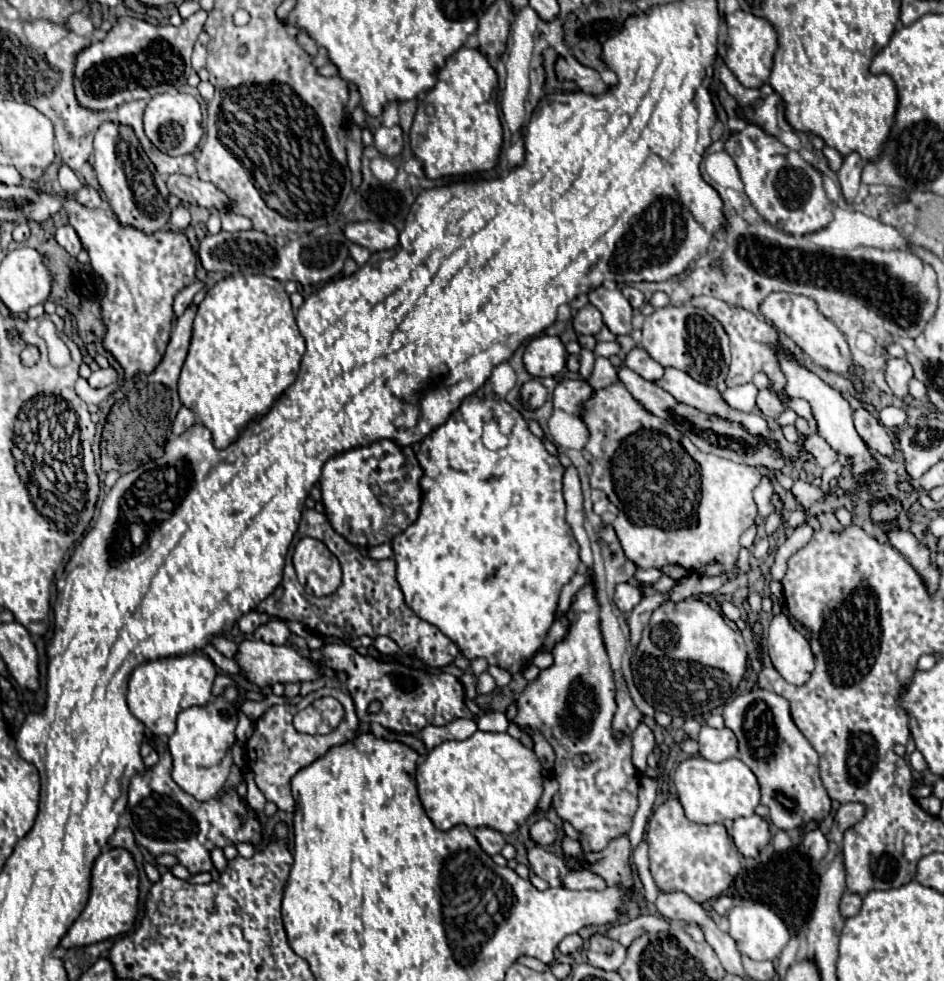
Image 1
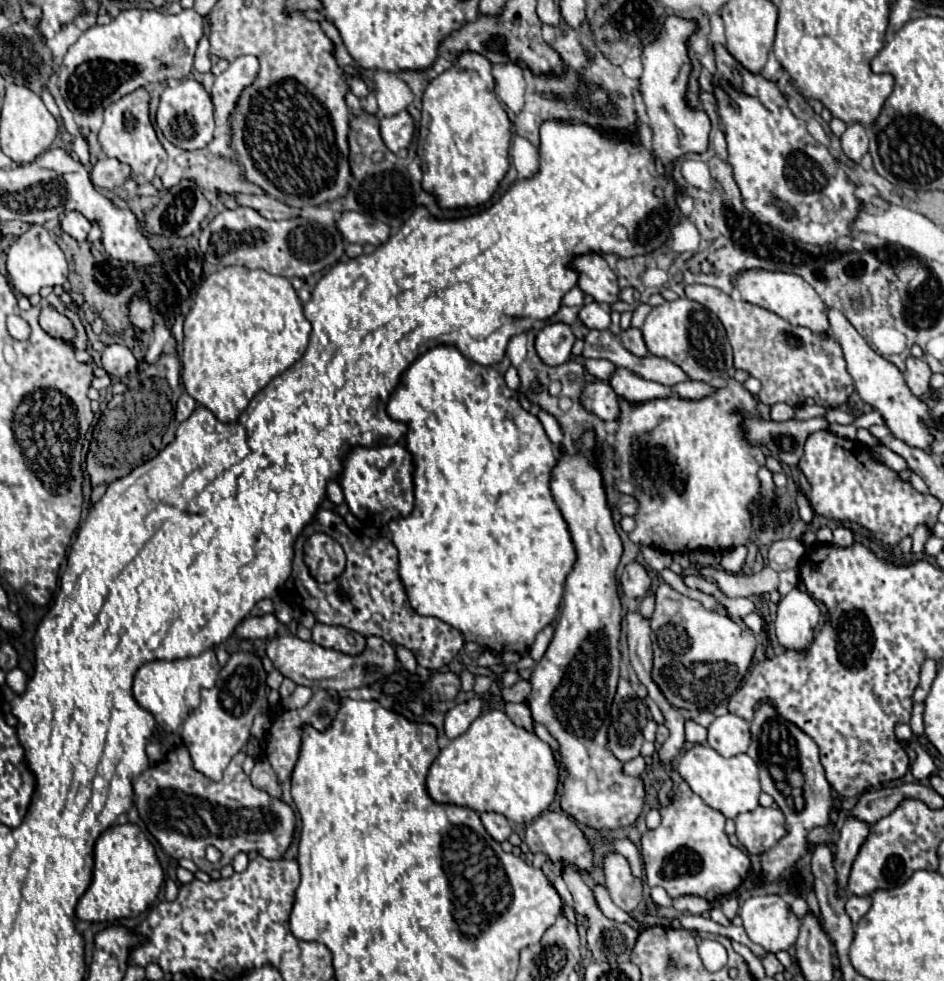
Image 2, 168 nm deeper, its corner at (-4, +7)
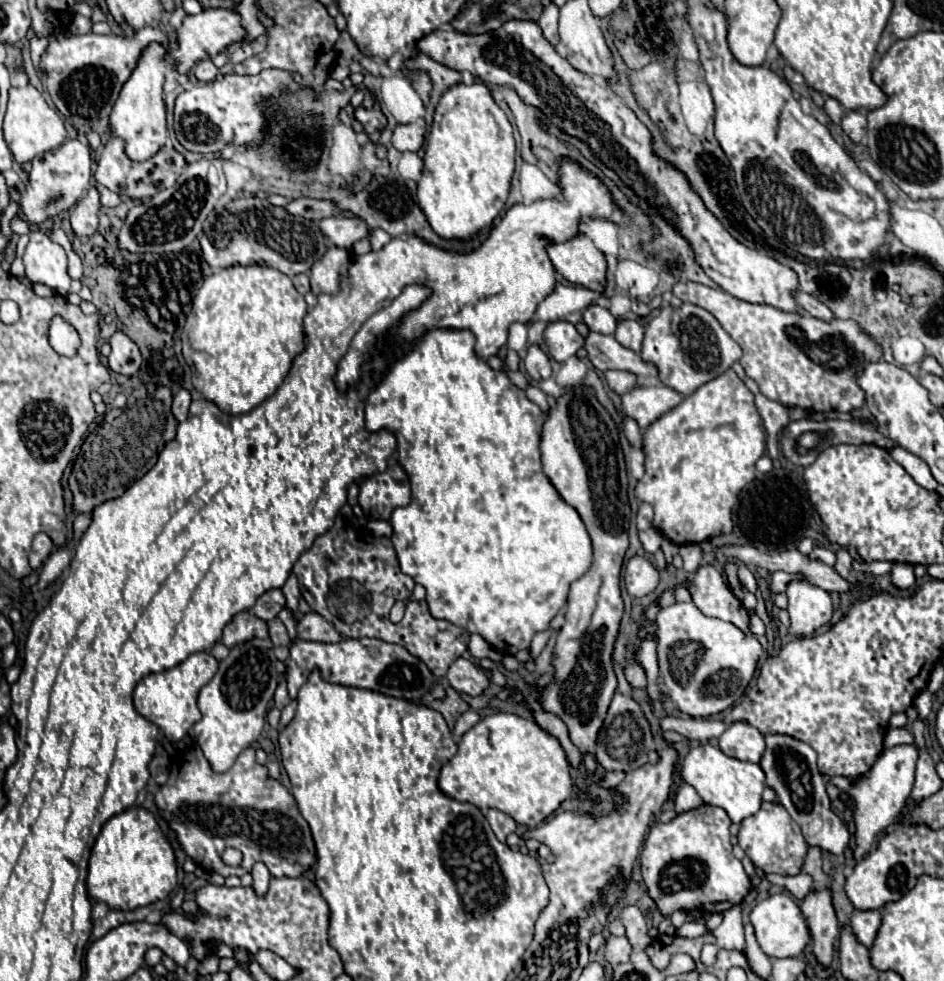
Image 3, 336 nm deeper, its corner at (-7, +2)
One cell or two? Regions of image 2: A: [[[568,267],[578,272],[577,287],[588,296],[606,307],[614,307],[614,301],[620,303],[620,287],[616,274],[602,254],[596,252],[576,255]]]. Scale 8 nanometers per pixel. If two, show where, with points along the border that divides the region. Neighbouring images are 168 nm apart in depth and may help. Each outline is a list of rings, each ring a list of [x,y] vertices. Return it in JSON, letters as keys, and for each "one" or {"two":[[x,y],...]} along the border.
{"A":"one"}

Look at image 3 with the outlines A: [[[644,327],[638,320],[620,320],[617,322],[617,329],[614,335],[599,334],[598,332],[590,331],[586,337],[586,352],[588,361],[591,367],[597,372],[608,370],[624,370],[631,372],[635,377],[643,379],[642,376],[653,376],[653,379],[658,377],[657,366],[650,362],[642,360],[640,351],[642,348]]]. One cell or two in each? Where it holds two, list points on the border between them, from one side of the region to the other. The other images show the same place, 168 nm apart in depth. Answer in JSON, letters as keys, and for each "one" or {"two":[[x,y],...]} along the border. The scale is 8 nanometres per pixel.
{"A":{"two":[[614,335],[622,345],[639,353]]}}

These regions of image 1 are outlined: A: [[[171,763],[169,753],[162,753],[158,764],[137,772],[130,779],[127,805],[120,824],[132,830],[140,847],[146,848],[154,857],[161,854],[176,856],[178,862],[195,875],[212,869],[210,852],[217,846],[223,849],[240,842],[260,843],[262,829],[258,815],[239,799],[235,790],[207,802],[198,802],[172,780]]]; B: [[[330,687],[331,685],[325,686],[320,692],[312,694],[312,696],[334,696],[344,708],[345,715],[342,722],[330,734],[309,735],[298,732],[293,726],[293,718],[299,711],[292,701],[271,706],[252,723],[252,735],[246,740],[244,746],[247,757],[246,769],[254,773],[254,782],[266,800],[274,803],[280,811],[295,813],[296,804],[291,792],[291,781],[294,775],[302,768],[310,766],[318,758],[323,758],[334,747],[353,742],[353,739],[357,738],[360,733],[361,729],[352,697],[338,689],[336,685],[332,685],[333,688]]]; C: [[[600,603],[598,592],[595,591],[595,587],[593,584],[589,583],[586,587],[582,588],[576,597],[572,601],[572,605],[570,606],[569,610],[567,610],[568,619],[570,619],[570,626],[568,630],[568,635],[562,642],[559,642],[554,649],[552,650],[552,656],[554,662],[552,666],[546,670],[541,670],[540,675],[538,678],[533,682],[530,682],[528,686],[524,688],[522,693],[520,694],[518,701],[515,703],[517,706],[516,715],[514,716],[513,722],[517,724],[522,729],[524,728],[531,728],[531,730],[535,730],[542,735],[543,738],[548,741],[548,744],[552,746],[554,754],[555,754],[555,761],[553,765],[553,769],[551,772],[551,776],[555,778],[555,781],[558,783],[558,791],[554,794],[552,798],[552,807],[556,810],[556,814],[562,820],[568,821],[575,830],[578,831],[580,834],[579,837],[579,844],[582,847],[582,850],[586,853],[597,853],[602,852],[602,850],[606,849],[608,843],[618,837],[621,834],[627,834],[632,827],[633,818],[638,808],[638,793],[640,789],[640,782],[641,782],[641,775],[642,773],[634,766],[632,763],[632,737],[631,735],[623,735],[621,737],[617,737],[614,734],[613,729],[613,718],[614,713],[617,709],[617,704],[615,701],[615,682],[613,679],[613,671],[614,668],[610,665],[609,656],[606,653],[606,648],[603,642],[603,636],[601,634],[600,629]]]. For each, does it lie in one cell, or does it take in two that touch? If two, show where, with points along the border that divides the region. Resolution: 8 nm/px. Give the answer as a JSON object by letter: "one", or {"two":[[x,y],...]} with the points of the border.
{"A":"one","B":"one","C":"one"}

